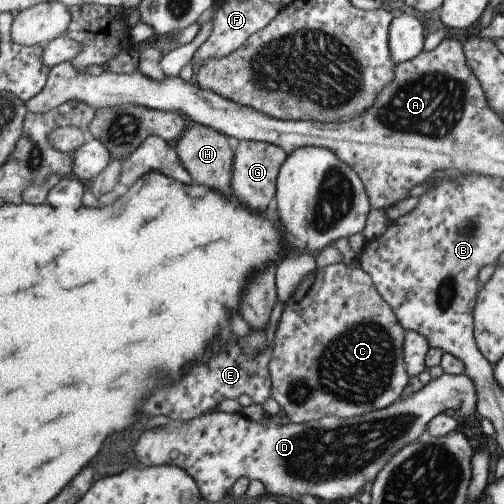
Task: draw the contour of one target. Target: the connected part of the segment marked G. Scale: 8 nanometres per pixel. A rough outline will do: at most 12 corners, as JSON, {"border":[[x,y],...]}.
{"border":[[235,141],[234,204],[266,212],[290,153]]}

